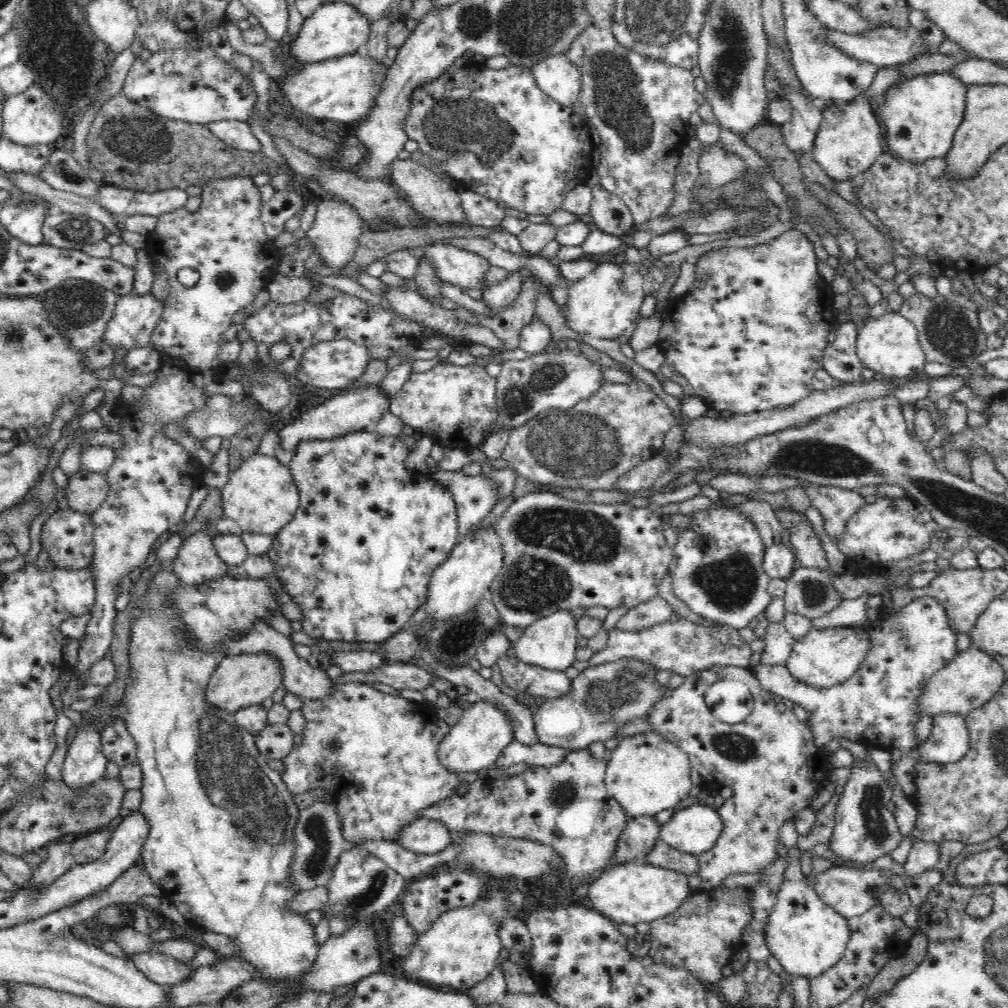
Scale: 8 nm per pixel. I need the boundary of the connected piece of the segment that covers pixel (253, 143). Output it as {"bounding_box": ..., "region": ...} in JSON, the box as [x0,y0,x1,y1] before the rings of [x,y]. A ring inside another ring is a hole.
{"bounding_box":[208,120,261,152],"region":[[[220,120],[210,122],[208,129],[227,146],[237,150],[261,152],[261,144],[254,136],[248,123],[240,120]]]}

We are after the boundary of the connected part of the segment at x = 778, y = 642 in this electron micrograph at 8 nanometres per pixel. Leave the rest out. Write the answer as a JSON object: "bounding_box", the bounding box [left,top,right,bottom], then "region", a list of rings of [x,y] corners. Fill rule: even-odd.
{"bounding_box":[762,622,796,666],"region":[[[772,622],[766,630],[762,660],[766,666],[786,666],[792,652],[792,645],[796,642],[783,622]]]}

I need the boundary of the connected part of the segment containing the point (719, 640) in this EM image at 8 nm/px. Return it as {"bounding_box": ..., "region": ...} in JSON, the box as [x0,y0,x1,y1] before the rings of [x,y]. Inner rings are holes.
{"bounding_box":[589,612,753,677],"region":[[[673,612],[670,620],[660,622],[640,632],[626,632],[626,630],[612,630],[608,634],[608,641],[599,652],[594,653],[589,660],[589,667],[612,663],[621,659],[636,659],[658,671],[668,671],[683,677],[704,672],[714,666],[736,666],[747,669],[753,652],[750,643],[746,643],[739,634],[739,630],[726,625],[718,628],[706,628],[684,620]]]}

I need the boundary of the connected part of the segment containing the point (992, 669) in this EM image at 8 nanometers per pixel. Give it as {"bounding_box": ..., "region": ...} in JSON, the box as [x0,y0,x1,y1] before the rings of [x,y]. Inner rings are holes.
{"bounding_box":[916,645,1005,718],"region":[[[970,645],[966,652],[958,653],[950,664],[946,664],[946,668],[942,668],[928,679],[923,693],[917,700],[916,714],[928,714],[930,718],[934,718],[938,714],[951,712],[965,717],[970,711],[988,703],[1005,680],[1002,665],[990,655]]]}

